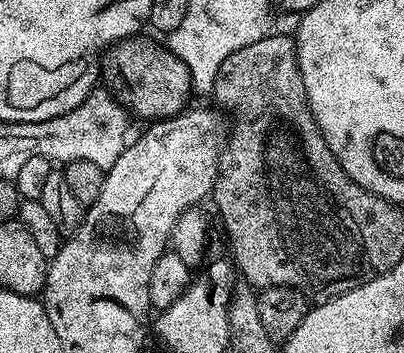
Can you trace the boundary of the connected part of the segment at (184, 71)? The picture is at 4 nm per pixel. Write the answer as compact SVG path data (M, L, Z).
M121 39L106 48L101 59L101 75L106 86L132 116L146 121L171 119L188 106L193 96L191 70L174 51L151 39Z

